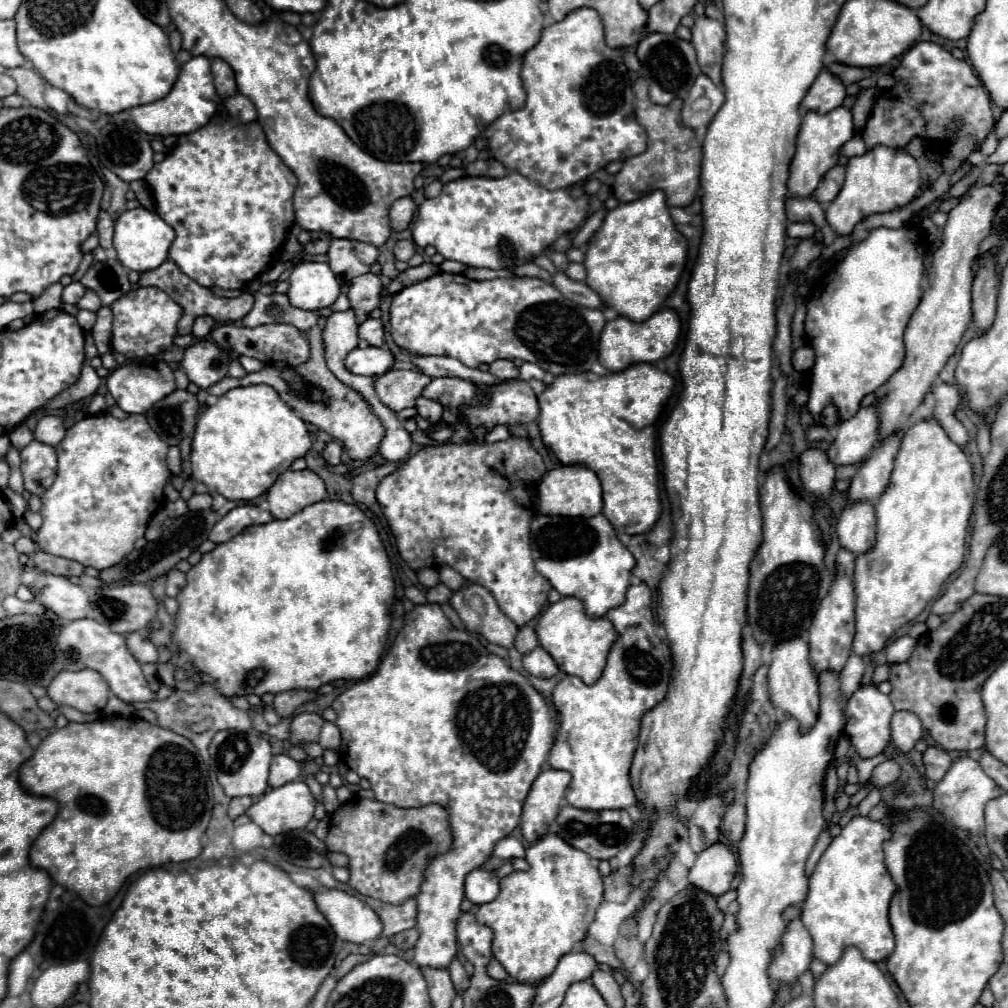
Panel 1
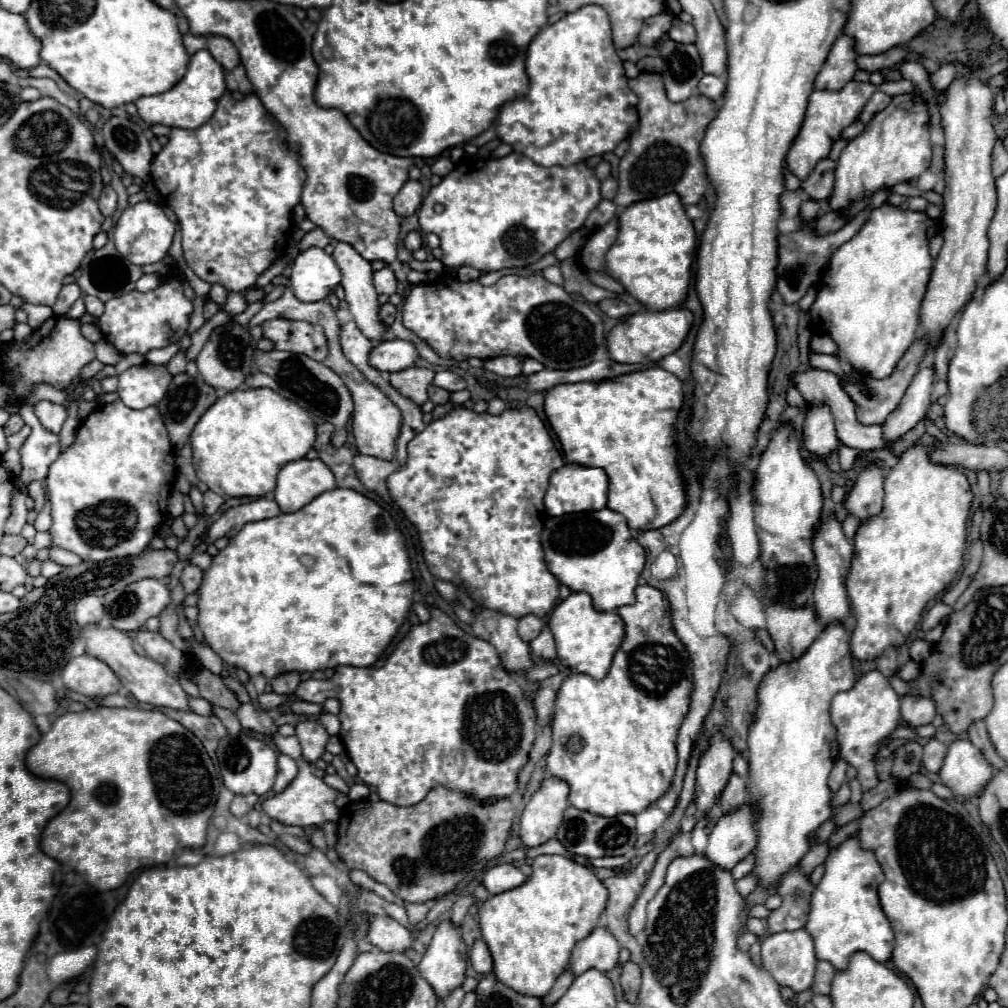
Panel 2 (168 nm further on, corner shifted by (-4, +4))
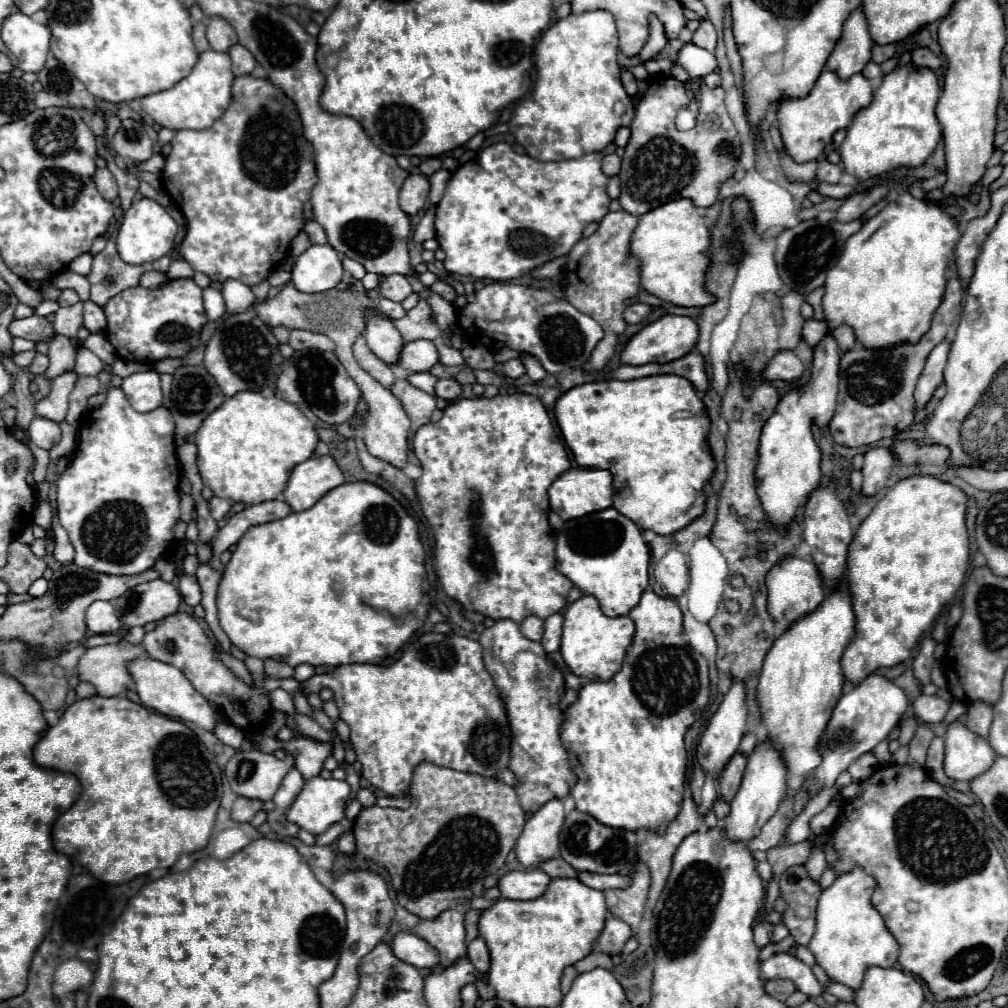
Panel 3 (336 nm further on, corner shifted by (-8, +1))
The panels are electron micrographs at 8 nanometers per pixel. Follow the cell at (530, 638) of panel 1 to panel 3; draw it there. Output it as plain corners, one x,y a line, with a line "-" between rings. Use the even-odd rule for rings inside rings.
527,617
521,625
521,633
531,641
541,641
543,637
543,619
539,617

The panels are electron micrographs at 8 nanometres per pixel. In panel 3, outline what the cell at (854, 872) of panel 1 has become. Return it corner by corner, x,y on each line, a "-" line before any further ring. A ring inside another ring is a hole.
855,867
855,871
845,873
841,877
835,879
835,883
825,889
819,897
819,905
817,905
817,929
815,935
809,941
809,951
815,955
815,961
819,967
823,967
823,971
827,973
827,977
831,981
843,983
849,989
859,989
863,983
863,975
869,967
877,965
877,967
893,967
897,963
899,957
899,945
895,943
895,937
887,931
883,917
875,911
875,907
871,905
871,891
875,889
875,879
871,879
871,875
863,873
861,867

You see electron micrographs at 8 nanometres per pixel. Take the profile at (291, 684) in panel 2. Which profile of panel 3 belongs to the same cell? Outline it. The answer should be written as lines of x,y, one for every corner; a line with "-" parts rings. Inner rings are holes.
265,659
265,673
269,677
277,677
277,679
293,677
293,667
283,661
277,661
277,659

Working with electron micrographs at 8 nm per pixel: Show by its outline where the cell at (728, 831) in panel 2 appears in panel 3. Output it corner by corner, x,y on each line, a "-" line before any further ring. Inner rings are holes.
767,739
761,741
749,755
747,755
747,769
741,781
741,787
731,801
731,813
725,819
725,831
729,839
735,841
749,841
755,835
759,835
763,823
771,819
771,815
777,811
781,799
787,793
787,767
781,757
781,751
777,751

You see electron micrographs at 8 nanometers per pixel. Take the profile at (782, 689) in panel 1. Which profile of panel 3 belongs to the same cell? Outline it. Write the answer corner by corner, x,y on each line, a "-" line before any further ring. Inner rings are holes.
783,557
775,567
767,571
767,609
771,617
779,623
791,623
791,619
799,619
799,615
807,615
807,611
815,611
819,603
825,599
823,577
813,561
801,557

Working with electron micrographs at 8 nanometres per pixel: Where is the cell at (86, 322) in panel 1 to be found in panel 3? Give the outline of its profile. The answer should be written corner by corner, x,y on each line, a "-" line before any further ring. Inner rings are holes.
65,269
65,271
61,271
59,275
55,275
55,277
53,277
53,283
55,283
55,287
59,287
59,289
75,289
81,301
87,301
87,299
89,299
89,281
87,281
83,275
73,273
71,269

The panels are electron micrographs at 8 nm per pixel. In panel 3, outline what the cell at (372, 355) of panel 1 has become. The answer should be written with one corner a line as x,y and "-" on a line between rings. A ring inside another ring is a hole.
421,339
421,341
405,343
399,357
399,367
411,369
411,371
429,371
437,361
439,361
437,347
431,341

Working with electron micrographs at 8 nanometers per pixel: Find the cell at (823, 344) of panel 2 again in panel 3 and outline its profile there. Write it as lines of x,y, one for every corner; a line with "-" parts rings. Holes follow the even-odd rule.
841,325
841,327
833,329
831,335
835,335
835,339
839,339
841,351
847,351
847,347
855,347
855,345
857,345
855,333
853,333
853,329
851,329
849,325

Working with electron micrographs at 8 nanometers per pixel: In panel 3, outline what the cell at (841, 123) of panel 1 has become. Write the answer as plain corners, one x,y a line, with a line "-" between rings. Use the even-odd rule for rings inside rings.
825,69
807,97
781,99
777,103
777,127
781,131
787,153
799,163
817,159
825,149
821,139
831,139
835,131
845,129
851,123
855,111
871,103
871,95
873,87
869,79
863,77
861,73
855,73
849,79
839,79
833,71

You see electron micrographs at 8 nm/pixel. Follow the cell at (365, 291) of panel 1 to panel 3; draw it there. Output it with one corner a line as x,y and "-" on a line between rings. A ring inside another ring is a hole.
389,275
389,277
385,277
383,283
379,283
379,295
387,297
391,301
397,301
397,303
405,301
411,293
413,293
413,289
405,275

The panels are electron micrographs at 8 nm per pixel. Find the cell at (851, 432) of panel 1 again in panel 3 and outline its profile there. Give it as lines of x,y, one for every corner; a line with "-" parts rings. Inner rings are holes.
951,277
947,283
943,303
939,305
933,317
931,329
917,343
899,343
895,347
885,347
885,349
867,349
863,345
855,345
847,353
843,353
839,371
837,409
833,419
829,421
829,433
833,435
835,443
845,447
873,445
881,439
891,439
899,431
911,427
915,417
913,391
917,379
925,367
931,349
943,341
951,325
957,321
963,297
965,291
961,287
961,279

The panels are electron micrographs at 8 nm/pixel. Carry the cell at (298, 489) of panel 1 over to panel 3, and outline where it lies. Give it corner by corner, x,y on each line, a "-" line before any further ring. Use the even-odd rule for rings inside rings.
331,455
309,457
293,469
283,491
283,499
293,511
305,511
341,483
345,483
343,473

